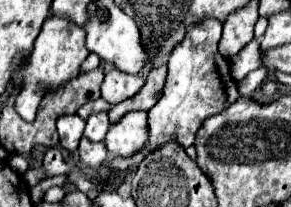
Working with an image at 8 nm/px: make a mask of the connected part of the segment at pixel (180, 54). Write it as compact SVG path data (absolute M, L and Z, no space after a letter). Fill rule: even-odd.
M208 20L188 30L188 38L184 38L184 42L176 46L176 50L168 60L168 78L166 78L164 94L148 112L148 128L150 128L148 146L132 158L108 160L108 166L112 170L128 170L130 166L138 164L148 152L152 152L156 146L164 144L168 138L178 138L178 142L182 142L186 148L192 146L196 142L198 130L204 124L204 118L220 114L240 98L238 82L230 74L230 62L226 56L218 52L220 38L222 38L220 22Z

